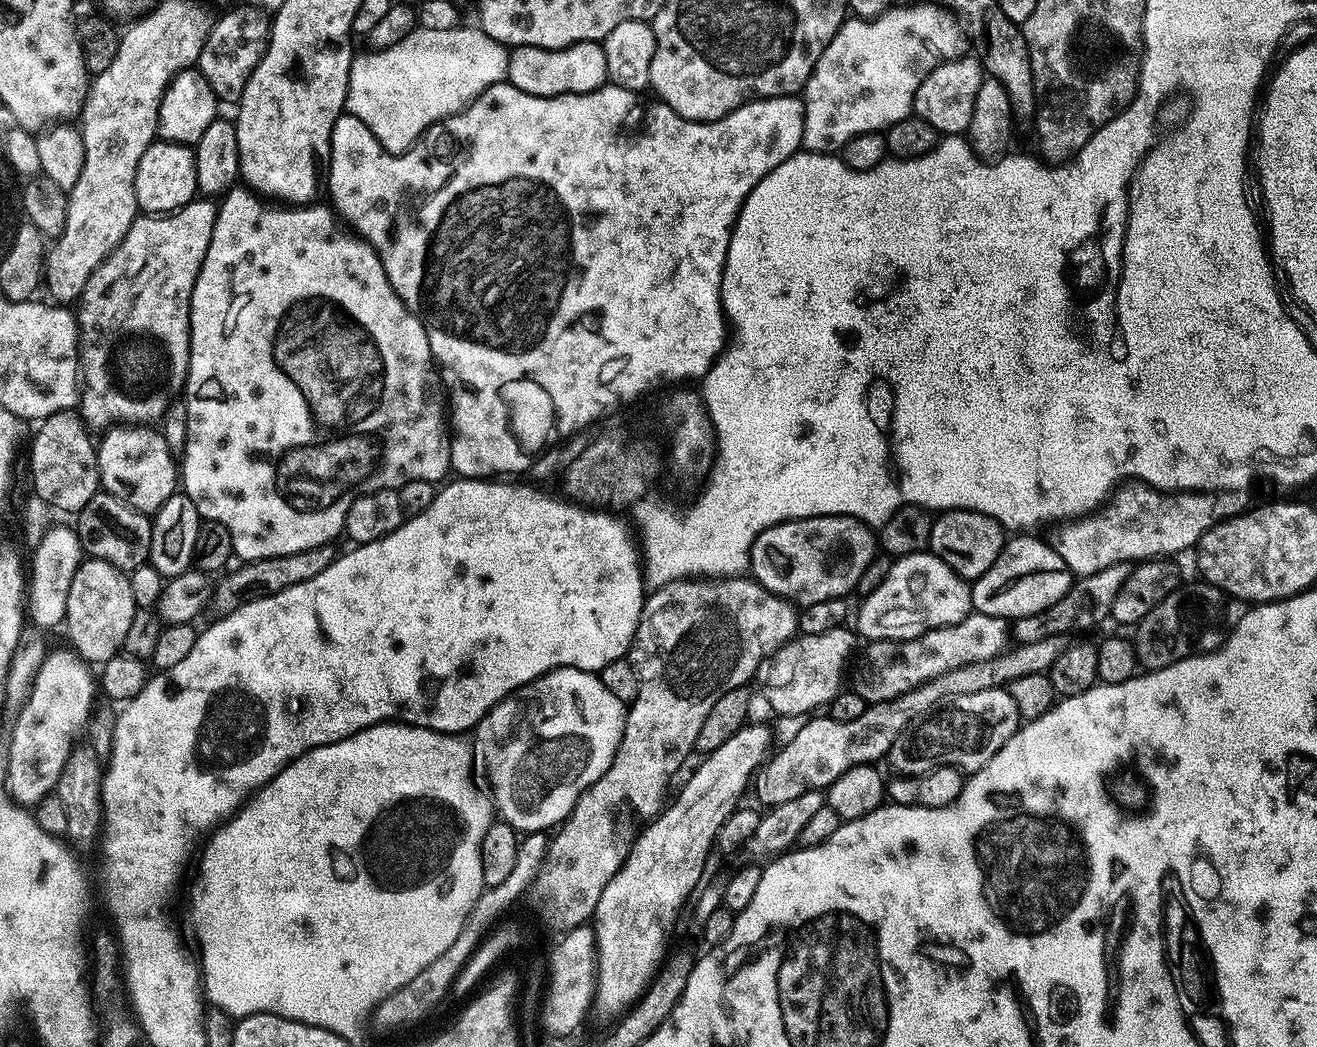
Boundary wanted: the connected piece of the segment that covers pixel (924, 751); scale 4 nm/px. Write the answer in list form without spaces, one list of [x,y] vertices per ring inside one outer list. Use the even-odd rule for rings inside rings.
[[[1004,686],[978,690],[978,694],[958,694],[940,707],[924,719],[909,724],[894,746],[890,746],[886,760],[892,763],[893,773],[921,776],[935,768],[957,768],[965,774],[980,772],[1022,724],[1018,706],[1014,706]]]

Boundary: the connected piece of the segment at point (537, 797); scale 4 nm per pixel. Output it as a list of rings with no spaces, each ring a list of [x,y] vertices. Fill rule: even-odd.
[[[555,668],[538,678],[534,678],[529,684],[523,684],[518,691],[512,692],[506,698],[502,698],[493,706],[490,711],[476,723],[474,729],[474,756],[477,761],[484,763],[484,772],[488,775],[488,784],[492,787],[490,791],[491,799],[494,801],[495,811],[499,819],[505,824],[515,828],[517,833],[527,834],[530,832],[543,832],[545,830],[555,829],[564,823],[568,816],[574,810],[580,795],[586,791],[591,784],[598,782],[606,770],[610,770],[610,762],[614,762],[614,754],[620,745],[620,739],[624,733],[624,717],[626,715],[625,701],[614,698],[600,681],[599,675],[586,670],[577,668]]]

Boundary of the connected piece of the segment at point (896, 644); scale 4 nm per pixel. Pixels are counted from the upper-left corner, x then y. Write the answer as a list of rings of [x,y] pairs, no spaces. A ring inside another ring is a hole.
[[[973,611],[972,615],[962,618],[962,622],[931,628],[913,640],[873,640],[865,643],[864,653],[852,672],[851,687],[868,704],[897,700],[902,694],[928,684],[947,672],[993,660],[995,656],[1001,656],[1009,644],[1009,621]]]

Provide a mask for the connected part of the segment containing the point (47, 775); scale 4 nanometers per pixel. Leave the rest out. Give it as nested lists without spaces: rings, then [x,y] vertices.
[[[48,654],[46,656],[41,668],[37,671],[37,676],[32,680],[30,696],[26,698],[25,704],[11,727],[11,730],[13,729],[12,734],[10,733],[11,752],[6,779],[8,779],[9,794],[20,804],[39,805],[55,789],[70,758],[72,748],[82,736],[80,734],[88,722],[88,715],[92,712],[92,699],[95,698],[98,688],[97,685],[95,688],[92,682],[89,665],[75,655],[67,655]]]

